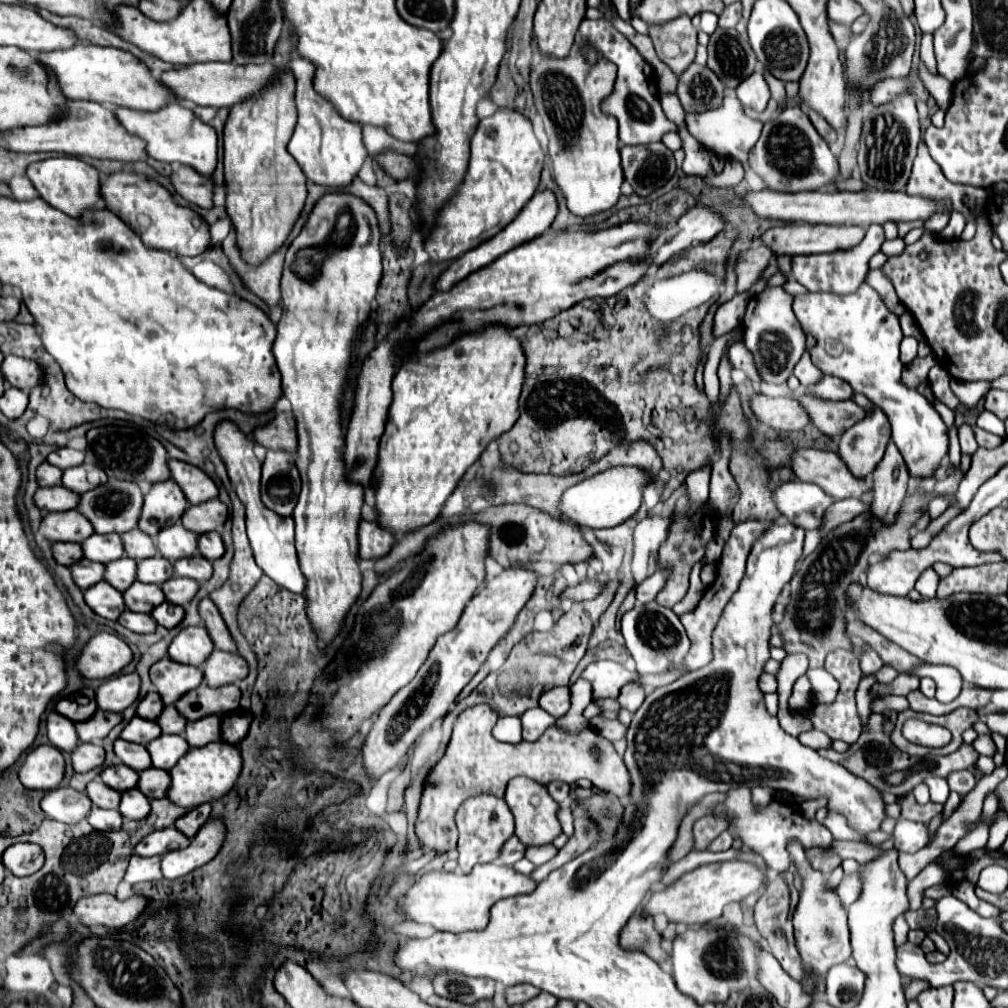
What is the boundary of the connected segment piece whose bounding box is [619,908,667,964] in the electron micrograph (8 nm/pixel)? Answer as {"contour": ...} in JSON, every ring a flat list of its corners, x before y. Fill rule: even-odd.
{"contour":[[639,908,631,916,627,926,621,930,619,942,621,942,623,948,643,950,647,956,651,956,659,964,663,960,667,960,667,952,663,952,663,948,661,948,661,936,653,928,653,918,643,914,643,908]]}

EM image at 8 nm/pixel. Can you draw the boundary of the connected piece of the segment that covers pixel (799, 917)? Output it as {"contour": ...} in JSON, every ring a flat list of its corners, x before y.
{"contour":[[795,860,799,874,803,878,801,886,801,898,793,916,793,926,795,926,795,940,797,948,801,952,803,962,817,974,817,984,819,984,819,994,823,994,825,984,823,976,827,970,839,962,845,962,851,956,851,946,849,946,849,928,847,928,847,912,841,906,835,890,825,890,825,880,821,872,815,872,807,866,805,860]]}

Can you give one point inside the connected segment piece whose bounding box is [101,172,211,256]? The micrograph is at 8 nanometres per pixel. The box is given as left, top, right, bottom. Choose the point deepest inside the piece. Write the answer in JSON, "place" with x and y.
{"place":[144,205]}

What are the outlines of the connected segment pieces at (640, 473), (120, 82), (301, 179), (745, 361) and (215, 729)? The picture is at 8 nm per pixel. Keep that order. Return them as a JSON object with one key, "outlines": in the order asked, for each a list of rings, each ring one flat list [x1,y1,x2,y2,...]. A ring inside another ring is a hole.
{"outlines":[[[611,466,599,474,583,478,575,486,569,486,559,502,561,524,571,524,575,530,581,528,613,528,629,520,641,506,645,488,655,480,655,476,643,466]],[[79,42,67,50,43,52,37,60,55,74,61,94,67,100,91,100,105,106,127,106,133,110,159,110,171,98,171,92,167,92,167,88,163,88,151,76,141,60,119,48,103,48]],[[287,74,277,84,273,84,273,88,263,90,261,96,231,108,229,120,225,124,225,136,223,136,223,148,225,148,223,170,225,170,225,190,227,190,225,210,229,220,233,222,241,258,249,266,259,266,285,244,297,218,301,216,307,198,305,176,299,164,295,162,295,158,287,152,287,142,291,140,291,132,295,130,295,122,297,122,293,90,295,90,295,80]],[[737,342,737,344,733,344,729,348,729,362,731,362,733,368,745,370,751,380,759,380,755,364,753,364,753,356,751,356,751,352,747,352,747,348,745,348,743,342]],[[205,716,195,722,187,722,185,740,189,746,205,746,217,742,219,736,219,716]]]}

